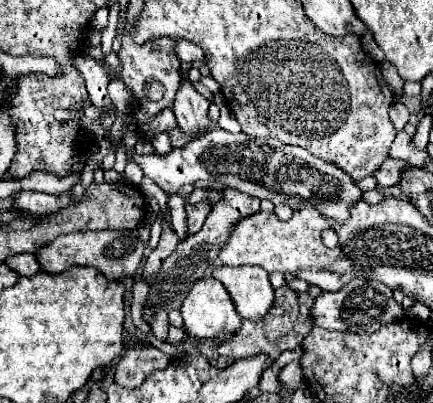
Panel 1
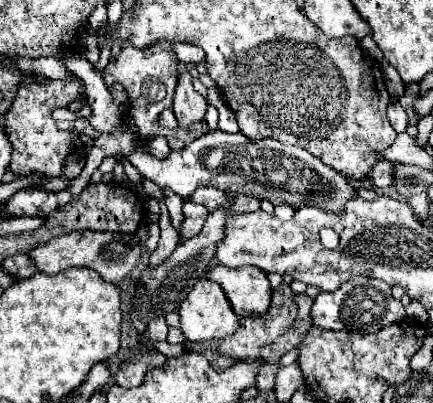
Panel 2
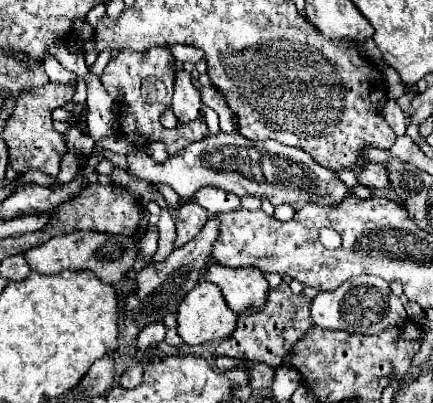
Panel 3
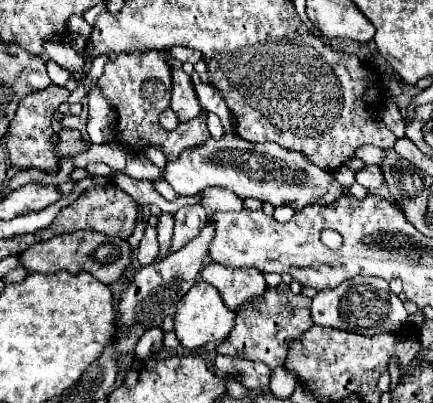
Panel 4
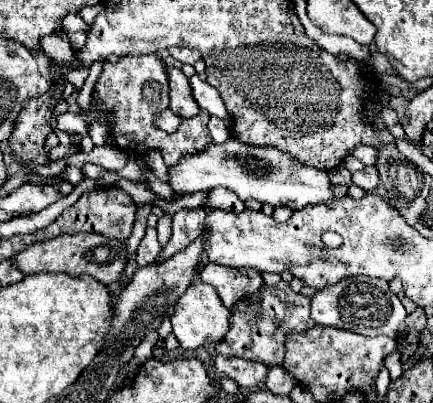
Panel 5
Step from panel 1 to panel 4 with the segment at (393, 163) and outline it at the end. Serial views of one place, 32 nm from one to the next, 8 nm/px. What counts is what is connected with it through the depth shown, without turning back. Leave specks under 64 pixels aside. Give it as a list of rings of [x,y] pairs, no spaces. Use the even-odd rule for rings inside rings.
[[[370,164],[370,166],[364,166],[362,170],[356,172],[356,182],[372,192],[372,190],[378,190],[384,186],[384,174],[380,172],[380,166]]]

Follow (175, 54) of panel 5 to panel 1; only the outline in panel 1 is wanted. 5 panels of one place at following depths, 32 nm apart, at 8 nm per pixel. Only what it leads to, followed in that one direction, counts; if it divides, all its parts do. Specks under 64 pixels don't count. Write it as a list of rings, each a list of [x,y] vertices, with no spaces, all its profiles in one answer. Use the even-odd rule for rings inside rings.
[[[176,40],[176,54],[182,62],[196,62],[196,60],[204,60],[204,52],[188,42],[188,40]]]

